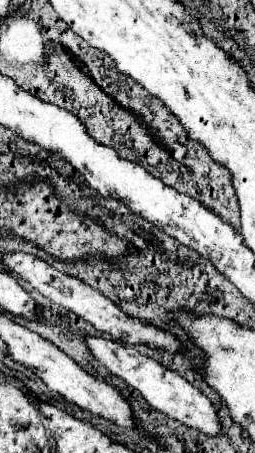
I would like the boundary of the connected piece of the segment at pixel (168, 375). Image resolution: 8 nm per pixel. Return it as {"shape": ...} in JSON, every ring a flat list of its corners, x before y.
{"shape":[[87,336,85,342,89,344,93,356,115,376,123,378,129,386,141,392,141,396,159,412,167,414,173,420,179,420,181,424,199,430,205,436,219,436,221,434,221,424,217,416,217,408,211,404,211,400,201,394,191,382,187,382,183,376,177,372,165,368,157,360,137,352,135,348,127,348,115,340,105,340,105,338,91,338]]}

